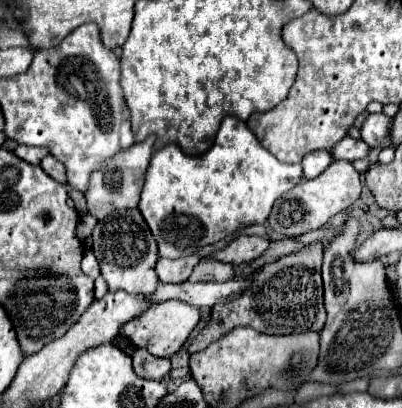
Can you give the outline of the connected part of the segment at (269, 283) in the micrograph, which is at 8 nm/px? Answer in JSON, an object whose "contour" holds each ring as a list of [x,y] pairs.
{"contour":[[[312,243],[302,247],[296,253],[284,255],[276,261],[266,263],[252,275],[250,287],[242,291],[240,299],[218,303],[210,311],[210,321],[200,331],[200,335],[188,345],[188,353],[196,353],[206,349],[210,343],[220,339],[224,333],[232,331],[234,327],[252,327],[260,333],[270,335],[292,335],[304,331],[320,331],[326,323],[326,309],[322,301],[322,243]]]}

